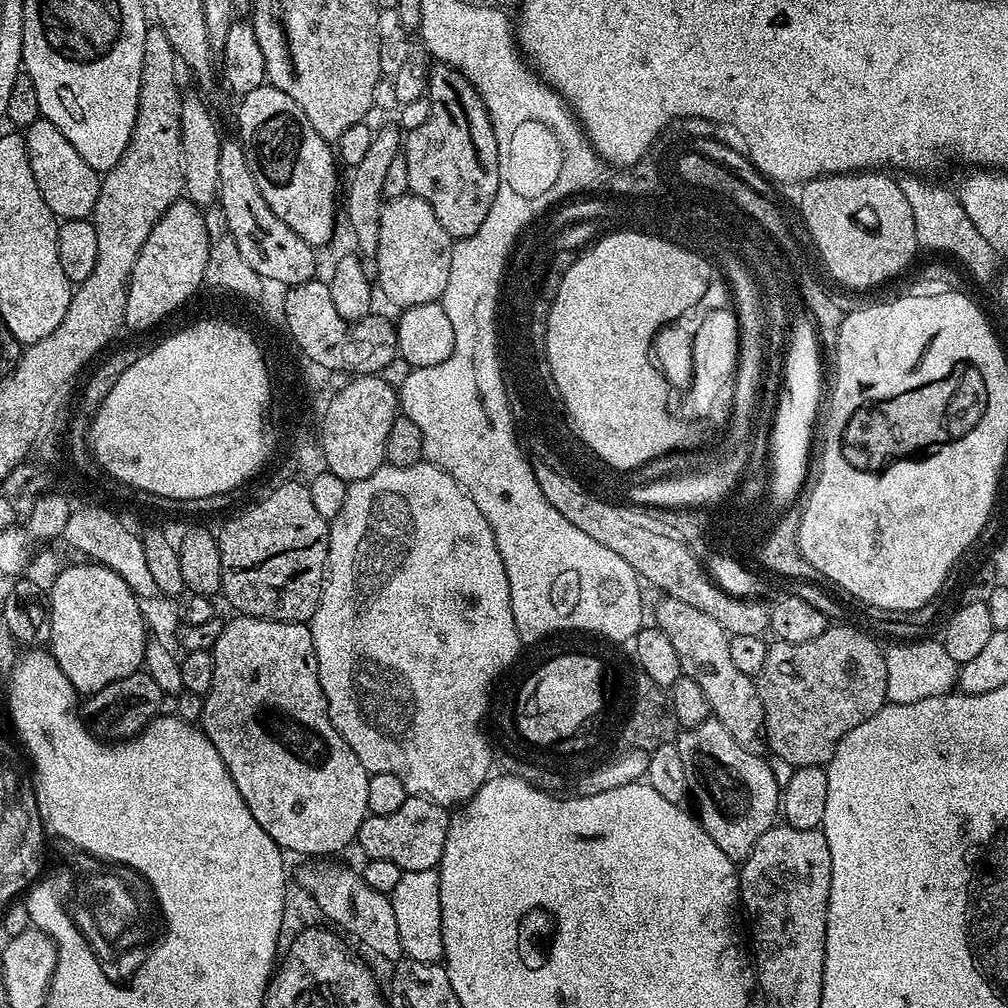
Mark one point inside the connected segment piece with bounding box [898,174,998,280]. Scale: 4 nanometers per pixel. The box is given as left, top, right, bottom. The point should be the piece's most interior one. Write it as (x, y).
(942, 225)

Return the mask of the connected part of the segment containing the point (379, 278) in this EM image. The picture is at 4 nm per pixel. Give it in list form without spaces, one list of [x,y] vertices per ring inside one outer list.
[[[405,194],[397,198],[397,200],[389,200],[384,207],[380,209],[380,229],[378,230],[378,250],[374,257],[376,263],[376,272],[374,268],[374,280],[378,285],[378,292],[385,296],[392,304],[397,304],[397,309],[403,310],[413,308],[419,304],[435,304],[441,299],[448,285],[450,278],[450,254],[452,253],[453,239],[446,234],[446,230],[442,230],[441,224],[438,223],[438,218],[434,218],[434,210],[430,210],[430,206],[426,206],[426,202],[422,202],[422,198]]]

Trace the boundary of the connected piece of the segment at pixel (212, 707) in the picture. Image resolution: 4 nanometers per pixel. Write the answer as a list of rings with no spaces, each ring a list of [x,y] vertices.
[[[236,614],[236,615],[233,615],[233,617],[234,617],[234,618],[233,618],[233,620],[232,620],[232,621],[231,621],[231,620],[230,620],[230,619],[229,619],[229,620],[228,620],[228,621],[227,621],[227,623],[225,623],[225,625],[224,625],[224,629],[223,629],[223,630],[222,630],[222,632],[221,632],[221,633],[220,633],[220,634],[219,634],[219,635],[218,635],[218,640],[217,640],[217,642],[216,642],[216,644],[215,644],[215,645],[214,645],[214,646],[213,646],[213,647],[212,647],[212,649],[210,649],[210,651],[211,651],[211,654],[212,654],[212,658],[213,658],[213,684],[212,684],[212,685],[211,685],[211,686],[210,686],[210,688],[209,688],[209,690],[208,690],[208,693],[207,693],[207,695],[205,695],[205,696],[204,696],[204,697],[203,697],[203,704],[204,704],[204,712],[203,712],[203,717],[202,717],[202,731],[203,731],[203,733],[204,733],[204,735],[205,735],[205,736],[207,736],[207,738],[208,738],[208,741],[209,741],[209,742],[211,742],[211,744],[212,744],[212,745],[213,745],[213,746],[214,746],[214,747],[215,747],[215,748],[216,748],[216,749],[217,749],[217,750],[218,750],[218,754],[219,754],[219,755],[220,755],[220,757],[221,757],[221,758],[222,758],[222,762],[226,762],[226,770],[230,770],[230,778],[234,778],[234,786],[238,786],[238,794],[242,794],[242,798],[243,798],[243,799],[244,799],[244,801],[245,801],[245,802],[246,802],[246,806],[247,806],[247,807],[248,807],[248,809],[249,809],[249,810],[250,810],[250,814],[254,814],[254,822],[258,822],[258,826],[262,826],[262,830],[266,830],[266,834],[270,834],[270,838],[274,838],[274,842],[275,842],[275,843],[276,843],[276,844],[277,844],[277,846],[279,846],[279,847],[280,847],[280,848],[281,848],[281,850],[283,850],[283,851],[284,851],[284,852],[285,852],[285,853],[288,853],[288,854],[291,854],[291,852],[297,852],[297,854],[298,854],[298,855],[300,855],[300,856],[308,856],[308,857],[304,857],[304,858],[328,858],[328,857],[331,857],[331,856],[328,856],[328,855],[330,855],[330,854],[331,854],[331,852],[340,852],[340,851],[342,851],[342,850],[343,850],[343,848],[344,848],[344,847],[346,847],[346,846],[347,846],[347,844],[348,844],[348,843],[349,843],[349,844],[350,844],[350,845],[351,845],[351,844],[352,844],[352,843],[353,843],[353,841],[355,841],[355,839],[356,839],[356,835],[357,835],[357,834],[358,834],[358,830],[359,830],[359,829],[360,829],[360,827],[361,827],[361,826],[362,826],[362,822],[363,822],[363,821],[364,821],[364,817],[365,817],[365,816],[367,816],[367,815],[369,815],[369,811],[368,811],[368,803],[367,803],[367,802],[366,802],[366,786],[367,786],[367,785],[368,785],[368,778],[369,778],[369,775],[370,775],[370,774],[369,774],[369,772],[367,772],[367,770],[365,770],[365,768],[364,768],[364,767],[363,767],[363,766],[362,766],[362,762],[358,762],[358,754],[354,754],[354,750],[350,750],[350,746],[349,746],[349,745],[348,745],[348,743],[346,743],[346,741],[344,741],[344,739],[343,739],[343,738],[342,738],[342,734],[338,734],[338,730],[337,730],[337,729],[336,729],[336,727],[335,727],[335,726],[334,726],[334,725],[333,725],[333,724],[332,724],[332,720],[331,720],[331,719],[330,719],[330,718],[329,718],[329,717],[328,717],[328,703],[327,703],[327,702],[326,702],[326,698],[325,698],[325,697],[324,697],[324,691],[323,691],[323,690],[322,690],[322,686],[321,686],[321,685],[320,685],[320,675],[319,675],[319,674],[318,674],[318,662],[317,662],[317,661],[316,661],[316,651],[315,651],[315,650],[314,650],[314,642],[313,642],[313,641],[312,641],[312,630],[311,630],[311,627],[309,627],[309,625],[308,625],[308,624],[307,624],[307,623],[304,623],[304,622],[289,622],[289,621],[286,621],[286,620],[263,620],[263,619],[262,619],[262,618],[261,618],[261,617],[260,617],[260,616],[246,616],[246,615],[243,615],[243,614]]]

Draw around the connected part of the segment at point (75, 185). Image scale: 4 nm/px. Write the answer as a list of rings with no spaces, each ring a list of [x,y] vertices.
[[[43,118],[33,122],[23,133],[24,145],[30,158],[30,170],[34,170],[34,182],[38,182],[38,190],[42,190],[42,198],[46,198],[46,206],[61,221],[86,220],[91,217],[94,202],[98,202],[101,173],[95,172],[70,146],[66,134],[54,126],[54,122]]]

